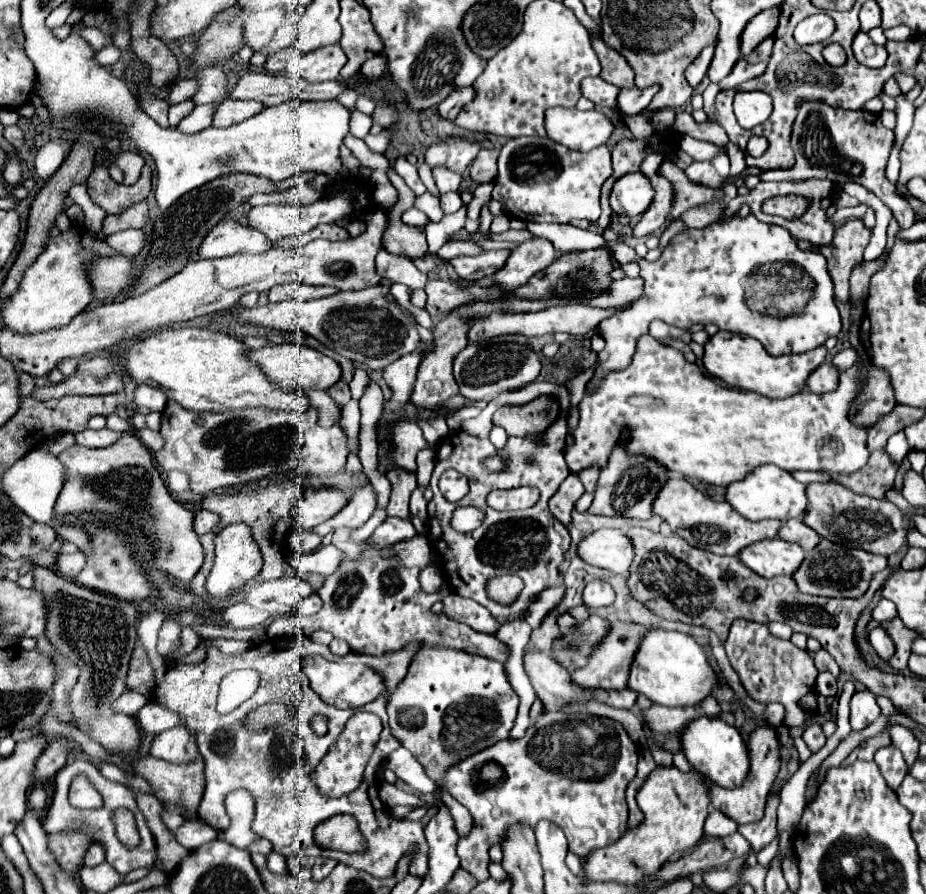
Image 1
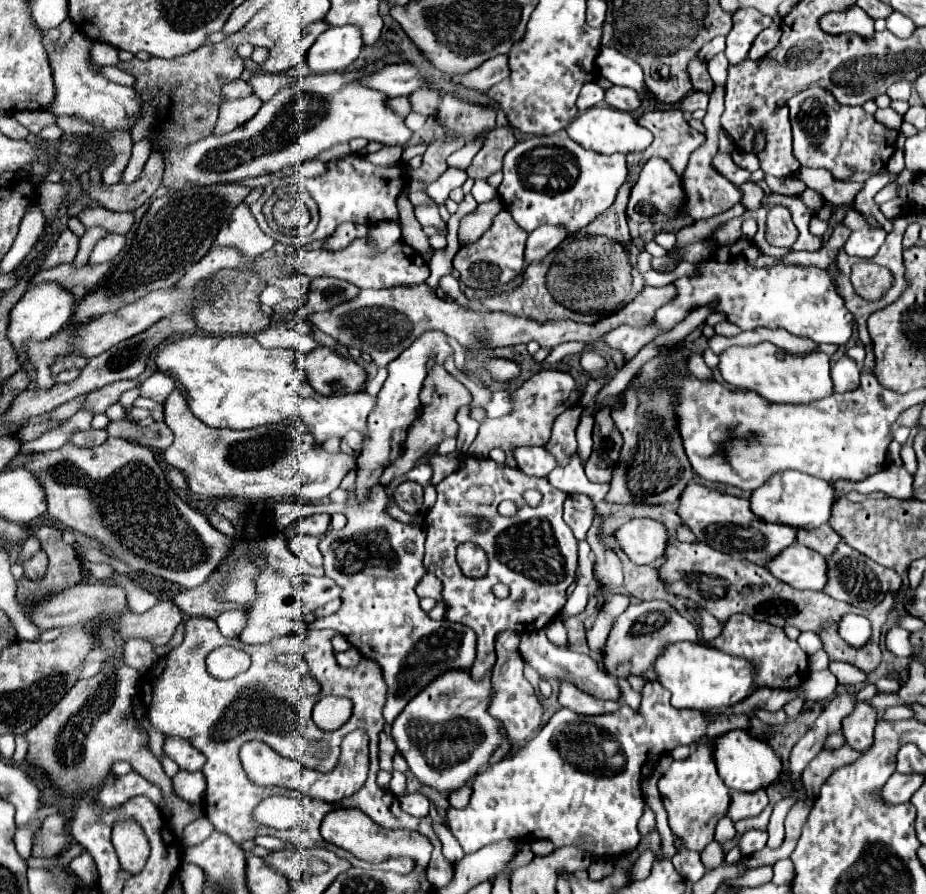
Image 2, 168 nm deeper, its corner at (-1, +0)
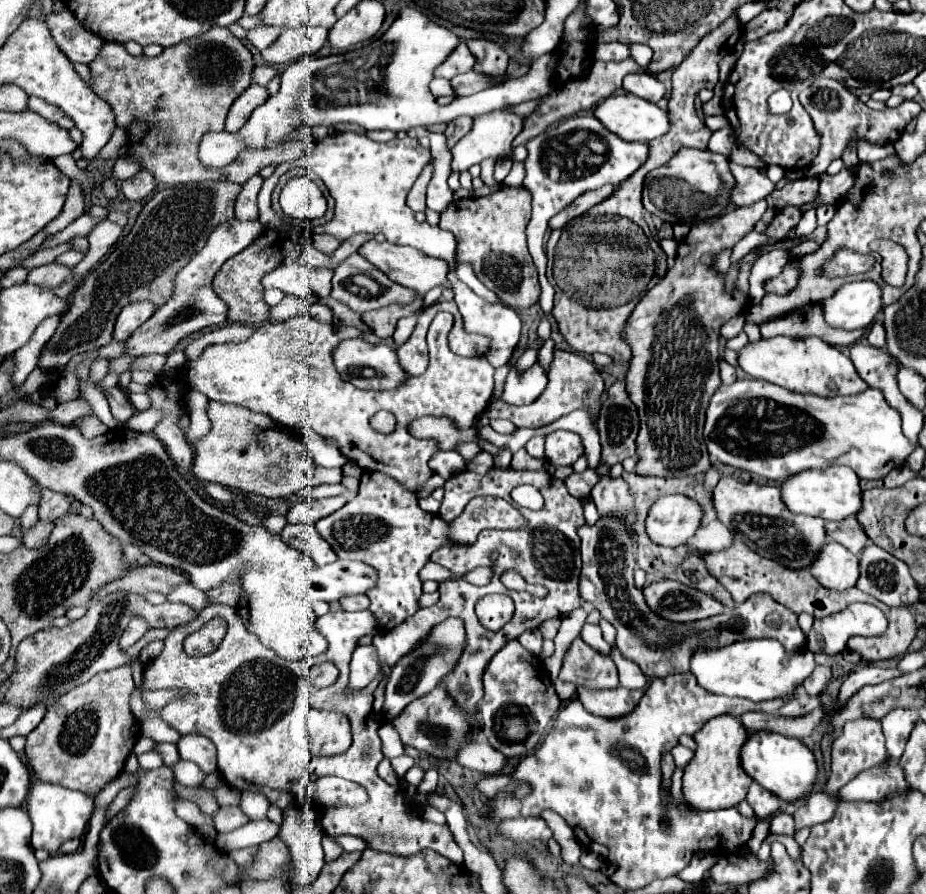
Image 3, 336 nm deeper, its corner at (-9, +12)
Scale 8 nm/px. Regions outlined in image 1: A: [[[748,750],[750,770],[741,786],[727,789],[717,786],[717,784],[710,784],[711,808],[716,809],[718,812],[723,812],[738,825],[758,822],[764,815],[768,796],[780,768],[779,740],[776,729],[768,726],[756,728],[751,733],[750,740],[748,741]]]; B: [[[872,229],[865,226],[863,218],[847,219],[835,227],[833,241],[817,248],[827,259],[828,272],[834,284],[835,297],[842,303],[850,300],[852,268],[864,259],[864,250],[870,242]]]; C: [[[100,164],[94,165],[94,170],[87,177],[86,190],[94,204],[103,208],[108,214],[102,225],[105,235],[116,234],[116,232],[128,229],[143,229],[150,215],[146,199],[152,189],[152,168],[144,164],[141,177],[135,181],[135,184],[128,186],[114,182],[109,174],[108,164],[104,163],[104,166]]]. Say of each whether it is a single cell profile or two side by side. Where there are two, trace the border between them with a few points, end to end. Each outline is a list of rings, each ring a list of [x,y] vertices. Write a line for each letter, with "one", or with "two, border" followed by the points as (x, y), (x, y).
A: one
B: one
C: two, border (145, 201), (137, 201), (120, 213), (108, 215)

